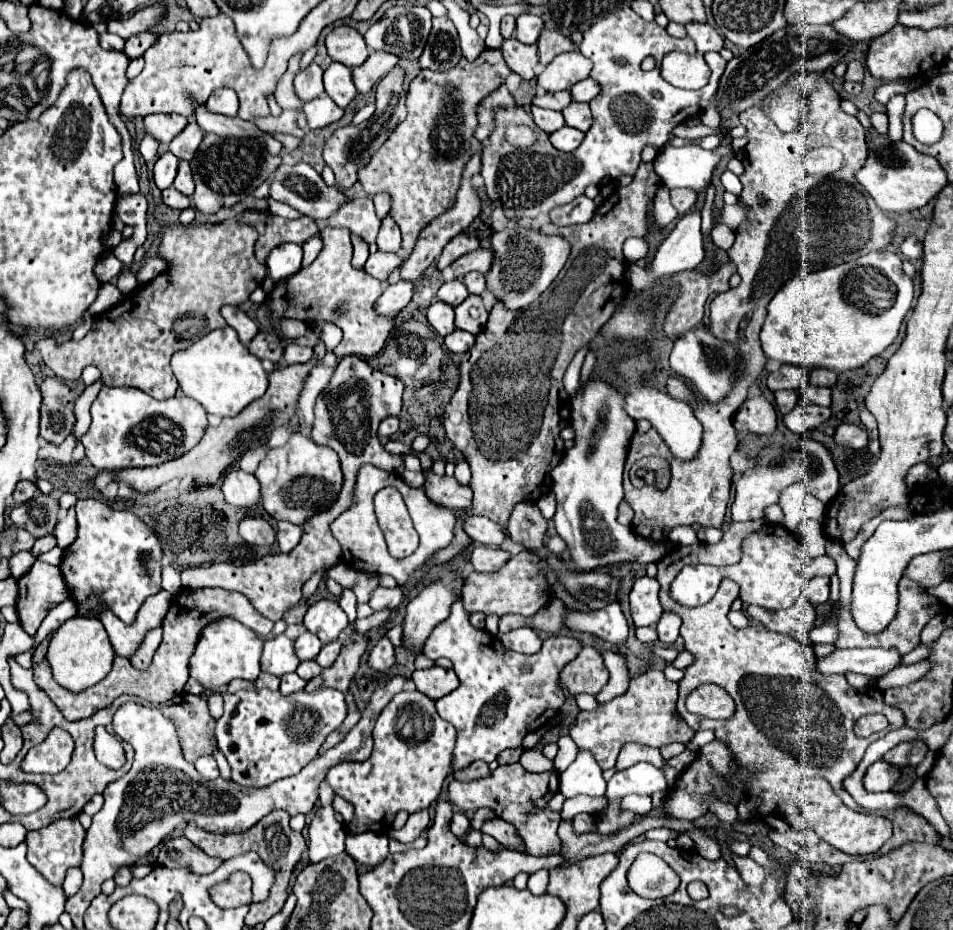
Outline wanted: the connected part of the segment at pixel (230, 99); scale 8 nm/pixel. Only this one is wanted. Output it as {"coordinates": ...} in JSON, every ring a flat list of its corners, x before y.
{"coordinates":[[216,89,206,101,206,109,218,115,234,117,238,115,238,97,232,89]]}

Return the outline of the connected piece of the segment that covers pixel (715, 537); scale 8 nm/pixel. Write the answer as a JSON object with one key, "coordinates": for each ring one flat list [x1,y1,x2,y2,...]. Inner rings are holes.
{"coordinates":[[704,527,704,529,700,529,698,531,698,537,700,537,700,541,702,543,716,543,716,541,720,541,722,539,723,532,721,529,717,529,714,527]]}

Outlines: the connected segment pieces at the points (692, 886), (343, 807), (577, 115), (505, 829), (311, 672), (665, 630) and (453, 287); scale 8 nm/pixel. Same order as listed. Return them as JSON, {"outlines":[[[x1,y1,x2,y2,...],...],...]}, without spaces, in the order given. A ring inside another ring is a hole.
{"outlines":[[[700,881,691,882,687,886,687,892,695,901,705,899,709,895,706,885]],[[334,797,334,811,338,811,338,813,344,817,344,823,346,823,346,825,348,825,348,823,352,821,352,817,354,817,354,807,352,807,352,803,344,801,342,797]],[[572,101,564,111,562,111,564,119,566,119,566,125,574,127,574,129,580,129,580,131,588,131,590,125,592,125,592,113,590,113,590,107,588,103,576,103]],[[498,817,492,819,492,821,486,821,482,825,482,833,492,835,494,839,498,839,510,851,520,851,518,845,522,845,522,837,518,837,518,831,508,821,502,821]],[[304,661,304,663,300,663,298,669,296,669,298,677,302,677,302,679,306,679,306,681,318,677,320,671,322,671,322,669,320,669,320,665,318,665,316,661]],[[664,613,656,625,658,631,658,641,662,643,674,643,678,639,678,629,680,629,680,617,674,613]],[[454,279,454,281,444,283,444,285,438,289,436,297,438,297,440,301,456,307,456,305,460,305,460,303,468,297,468,289,466,289,466,285,464,285,460,279]]]}

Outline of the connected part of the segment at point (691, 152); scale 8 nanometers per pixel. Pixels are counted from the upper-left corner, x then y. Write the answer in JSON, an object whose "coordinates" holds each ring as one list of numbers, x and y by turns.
{"coordinates":[[666,145,666,149,662,149,654,159,654,171,668,189,690,187,694,191,702,191,710,183,720,157,729,153,734,152,726,145,720,145,714,151,706,151,698,145]]}

